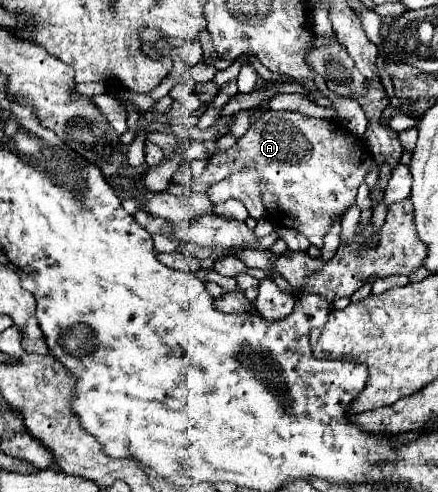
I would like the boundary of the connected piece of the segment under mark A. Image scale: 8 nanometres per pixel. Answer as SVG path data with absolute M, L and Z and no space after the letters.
M265 110L237 144L229 150L217 150L207 159L203 174L193 178L189 188L193 192L207 192L209 184L219 182L245 166L259 172L263 180L263 204L271 218L279 226L299 230L311 244L321 248L331 220L355 202L357 188L363 184L365 174L371 168L371 156L363 140L343 126L339 130L331 120L311 118L289 110L277 114L275 110Z

